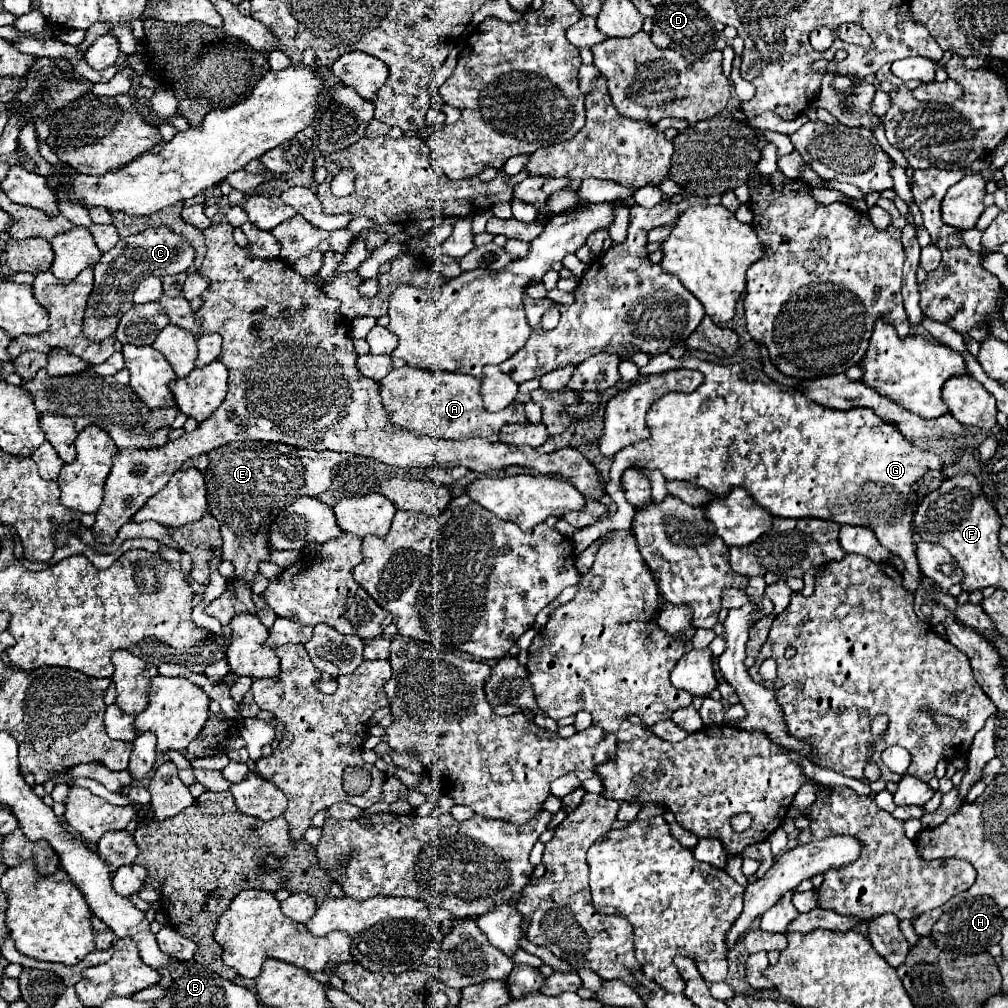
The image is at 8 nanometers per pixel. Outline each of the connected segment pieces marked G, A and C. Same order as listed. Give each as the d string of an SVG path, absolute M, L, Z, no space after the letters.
M693 357L681 358L677 363L685 364L685 368L693 364L693 370L704 374L705 383L689 395L667 393L651 405L646 415L651 437L647 441L621 449L613 457L607 493L617 504L617 511L609 519L601 519L583 529L575 529L571 541L577 555L583 553L591 543L601 539L607 531L629 529L637 509L626 500L625 493L619 487L623 471L629 467L653 471L659 469L666 481L689 481L693 485L705 487L717 497L729 495L733 487L743 487L761 507L771 511L771 515L775 517L817 517L835 521L839 525L871 527L879 543L905 561L905 570L902 572L903 587L914 594L919 586L921 573L917 567L913 543L913 513L917 509L917 493L913 491L913 485L929 469L943 467L937 455L907 443L895 425L881 421L871 409L833 411L813 403L797 389L785 389L783 385L771 381L763 373L763 365L755 359L745 359L735 365L713 365Z
M415 367L393 369L381 383L383 407L393 425L409 431L417 431L421 435L429 435L433 439L469 439L483 437L487 441L497 441L499 429L511 423L527 423L523 405L515 407L513 401L501 413L485 411L481 399L481 381L477 377L461 375L461 373L433 373L419 371Z
M165 225L159 227L147 227L145 231L119 239L117 245L103 253L97 267L95 267L95 287L99 291L93 291L89 297L89 305L85 311L85 337L93 341L103 341L111 337L119 325L119 319L123 313L133 307L133 293L137 289L137 283L145 279L147 275L165 277L165 275L177 275L187 271L195 261L195 249L191 243Z

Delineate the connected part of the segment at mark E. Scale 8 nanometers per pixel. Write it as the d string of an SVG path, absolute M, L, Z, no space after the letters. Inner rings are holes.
M265 441L229 443L209 453L209 467L205 471L207 505L209 513L213 513L221 525L223 560L234 565L237 579L254 583L259 563L271 561L269 525L273 517L303 495L317 497L325 493L329 483L333 483L337 467L345 459L345 455L333 451L317 453Z

